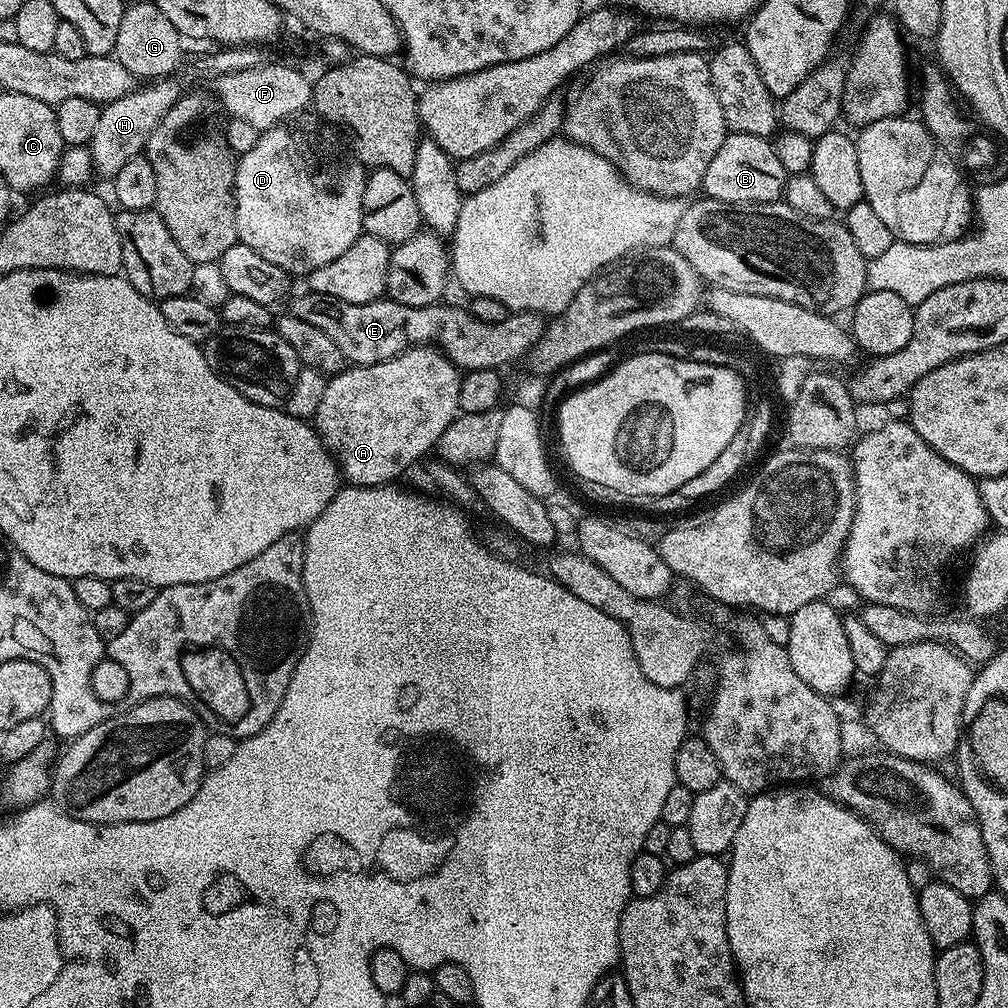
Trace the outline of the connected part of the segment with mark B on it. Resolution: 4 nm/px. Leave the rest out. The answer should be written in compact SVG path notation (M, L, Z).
M729 131L718 146L718 154L706 166L702 192L705 197L731 204L775 204L784 195L785 179L775 143L769 137Z

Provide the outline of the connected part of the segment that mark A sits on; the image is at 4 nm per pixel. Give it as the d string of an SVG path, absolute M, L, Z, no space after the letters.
M420 344L386 362L348 366L331 377L318 405L314 427L340 467L341 477L357 488L378 488L396 482L411 464L419 465L435 449L446 426L461 415L458 406L461 375L461 369L439 347Z

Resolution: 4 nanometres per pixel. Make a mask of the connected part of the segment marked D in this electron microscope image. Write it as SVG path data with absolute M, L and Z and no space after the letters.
M284 126L261 131L253 149L246 150L246 154L236 161L236 235L239 243L250 246L250 250L258 250L262 258L274 262L274 266L282 266L282 270L293 277L307 277L309 272L318 270L318 266L334 262L334 258L346 254L346 250L354 246L364 227L362 190L366 172L363 167L355 167L344 169L344 182L340 185L344 200L324 196L324 192L320 192L320 188L316 188L316 184L304 176L304 168L300 168L300 160L296 160L296 148L292 148L292 140L284 136Z

